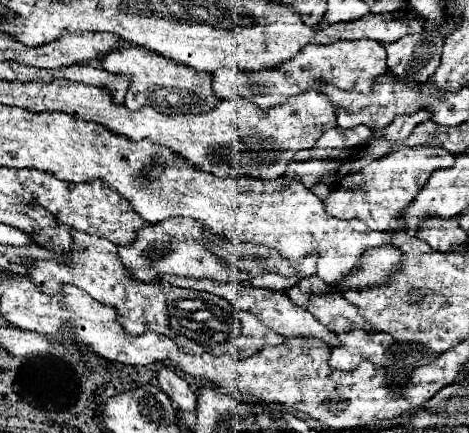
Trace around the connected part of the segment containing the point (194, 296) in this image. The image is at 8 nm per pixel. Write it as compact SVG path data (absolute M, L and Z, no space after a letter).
M31 205L31 217L49 231L51 239L57 245L67 245L67 257L73 261L71 265L61 265L57 261L39 261L29 265L29 275L37 287L51 291L53 295L61 291L63 285L75 285L91 295L95 301L109 305L117 311L117 321L129 335L141 335L145 331L157 331L171 337L183 353L191 355L225 355L231 359L245 359L259 353L265 347L265 335L275 333L267 329L255 315L247 311L233 313L233 305L217 295L173 287L163 281L143 283L131 277L125 265L119 259L117 245L111 241L89 235L89 233L71 233L71 229L59 225L51 213L39 209L39 205Z

